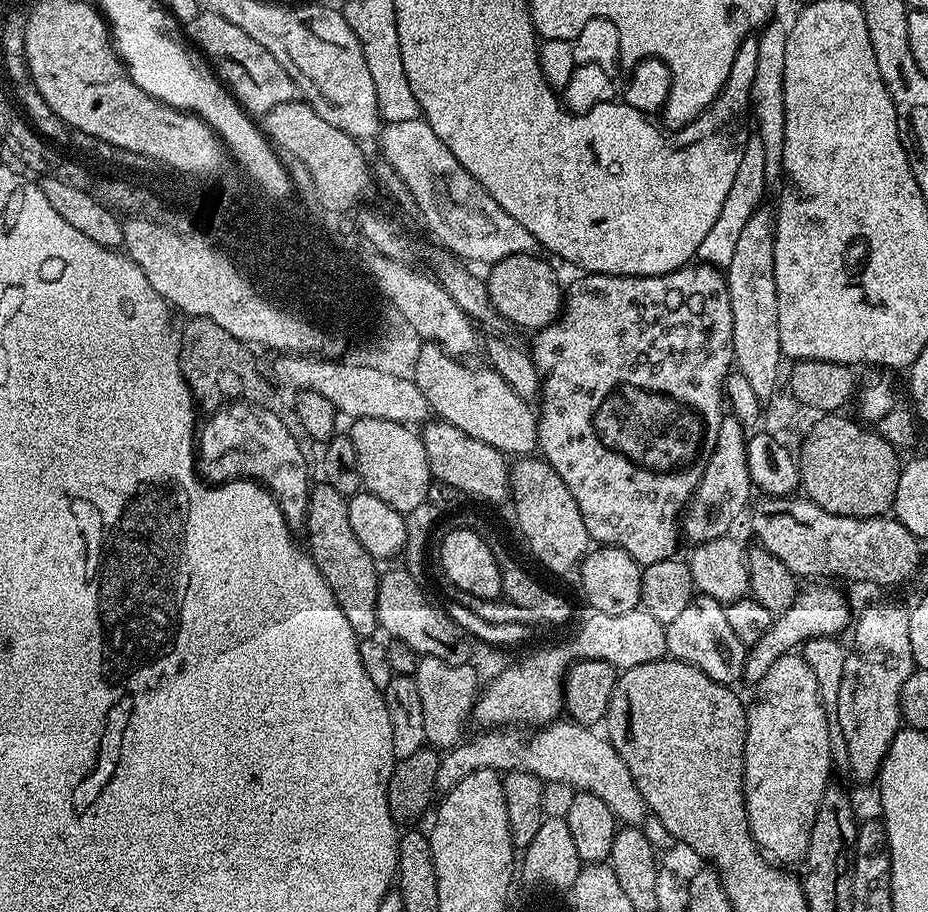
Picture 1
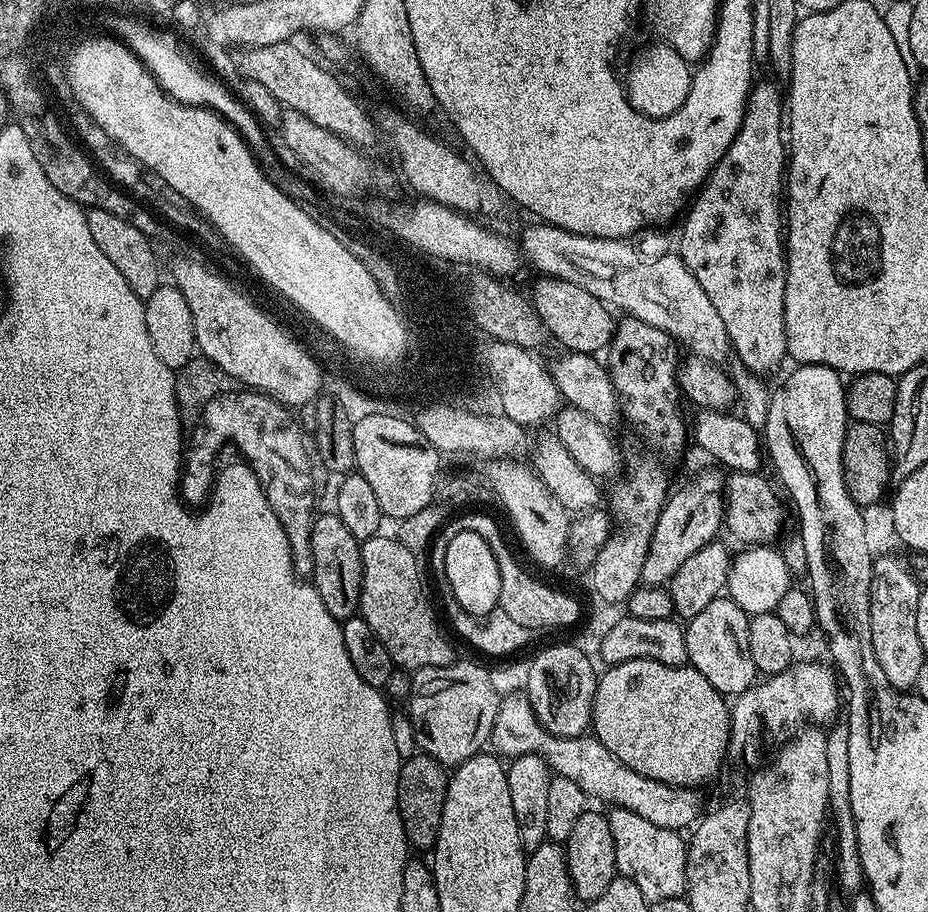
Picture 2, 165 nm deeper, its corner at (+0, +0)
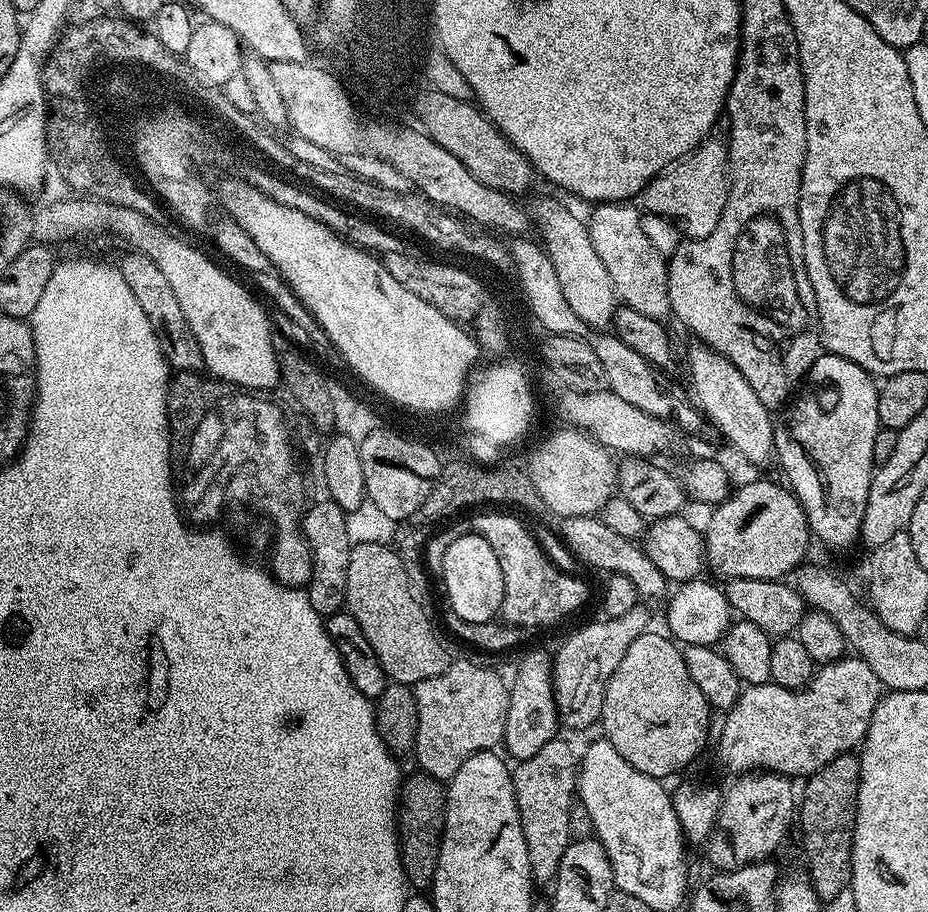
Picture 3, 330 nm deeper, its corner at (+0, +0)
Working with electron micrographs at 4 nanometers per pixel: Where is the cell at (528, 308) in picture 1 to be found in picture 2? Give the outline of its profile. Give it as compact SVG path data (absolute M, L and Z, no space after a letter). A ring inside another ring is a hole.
M540 278L530 291L530 299L538 318L546 326L553 341L557 340L562 348L569 352L587 352L600 354L612 343L618 323L613 309L603 304L590 290L582 290L582 286L574 286L574 282Z

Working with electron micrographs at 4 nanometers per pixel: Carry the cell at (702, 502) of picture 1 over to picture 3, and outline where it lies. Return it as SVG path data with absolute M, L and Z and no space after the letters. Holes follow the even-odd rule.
M637 602L634 610L611 618L599 618L593 624L584 624L573 636L568 636L554 652L552 661L552 689L556 699L556 712L560 723L568 728L588 728L595 725L602 714L602 702L606 694L606 682L610 674L618 670L618 662L630 650L630 642L649 631L649 605Z

